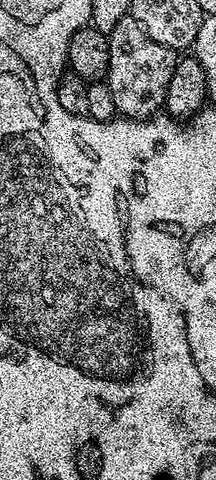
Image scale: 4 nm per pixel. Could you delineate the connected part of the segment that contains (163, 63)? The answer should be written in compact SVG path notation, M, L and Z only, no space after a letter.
M131 16L118 20L114 32L108 34L108 43L110 68L106 81L114 96L117 115L137 120L159 115L170 88L170 76L174 76L177 51L158 44L158 40L150 40L150 36L142 32L142 24Z

